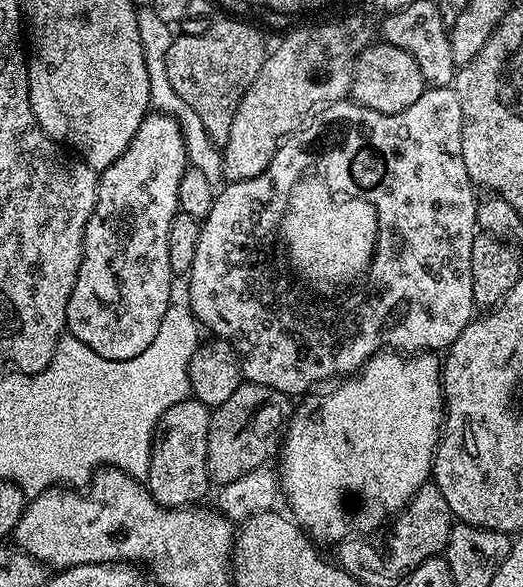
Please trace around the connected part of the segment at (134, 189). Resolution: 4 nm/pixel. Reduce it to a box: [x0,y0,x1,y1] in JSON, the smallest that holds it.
[66,113,189,359]

